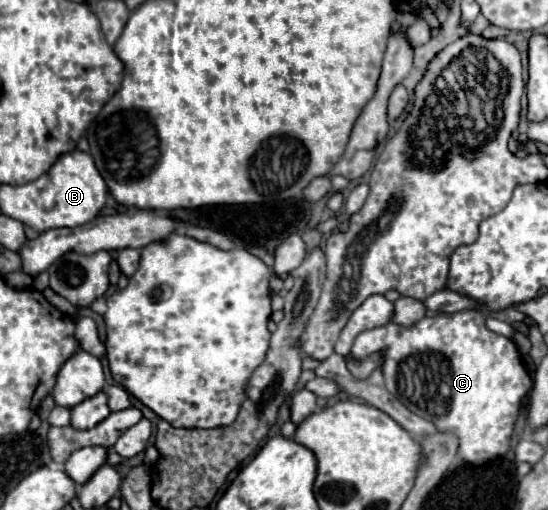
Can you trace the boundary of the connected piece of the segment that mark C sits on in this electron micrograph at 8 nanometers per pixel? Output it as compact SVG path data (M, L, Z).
M459 311L451 315L423 317L413 329L405 329L395 323L387 323L369 331L363 331L353 345L375 345L375 351L387 349L383 363L383 375L387 391L393 393L409 411L431 421L439 431L453 433L459 439L457 457L471 465L481 465L495 457L503 457L509 451L509 439L521 407L521 399L531 389L531 377L527 375L519 351L509 337L497 335L485 327L485 315L481 311Z

